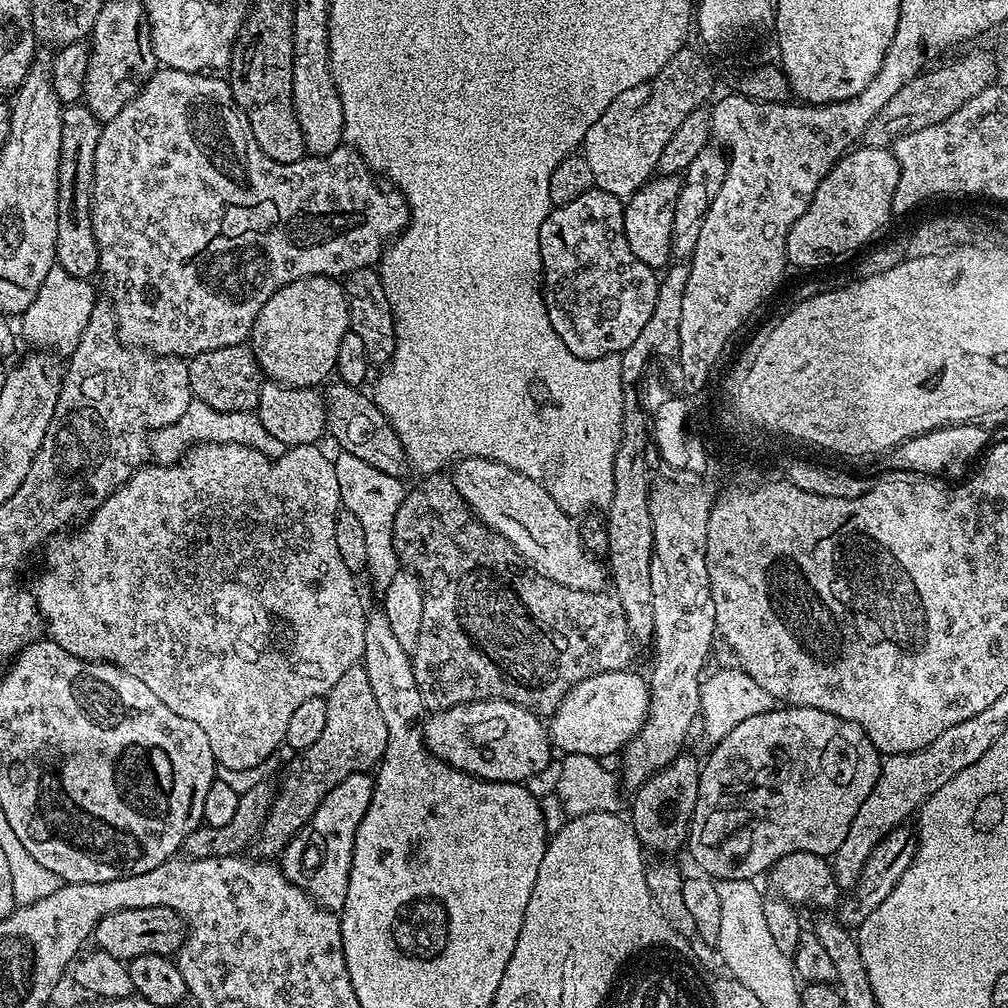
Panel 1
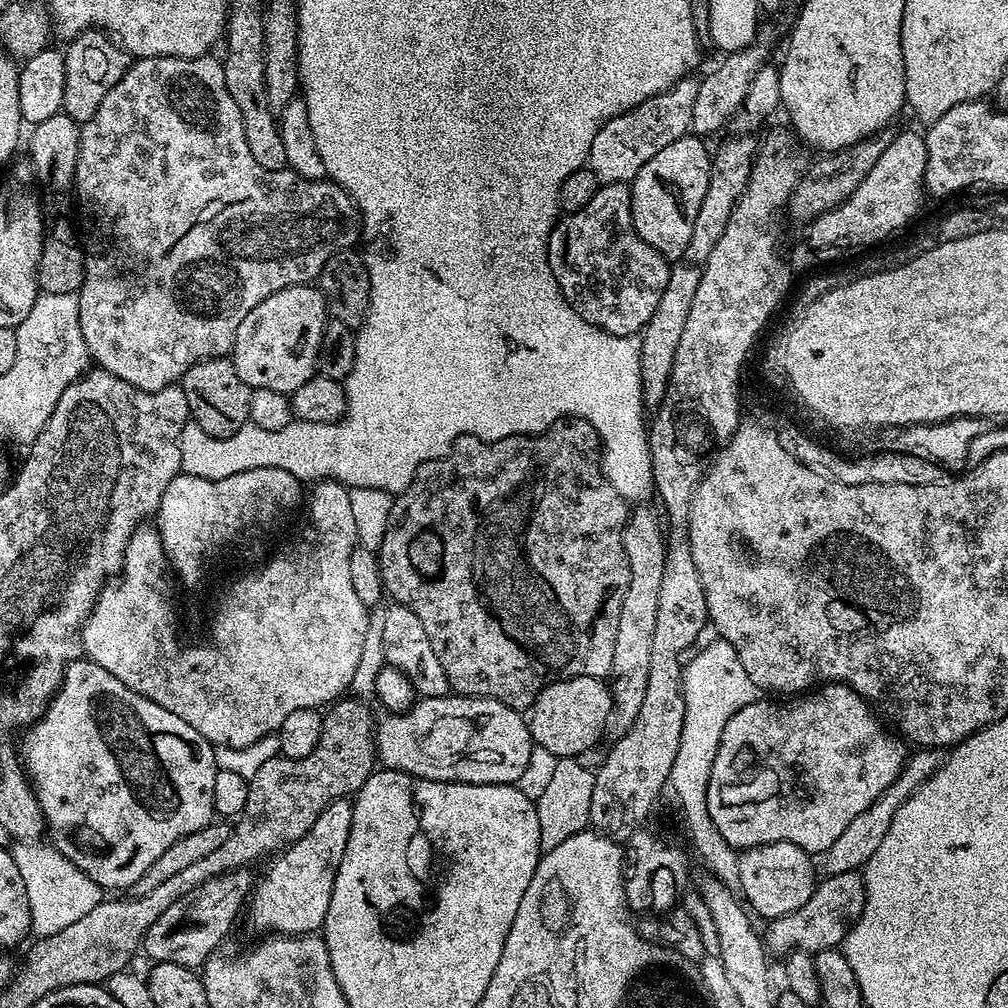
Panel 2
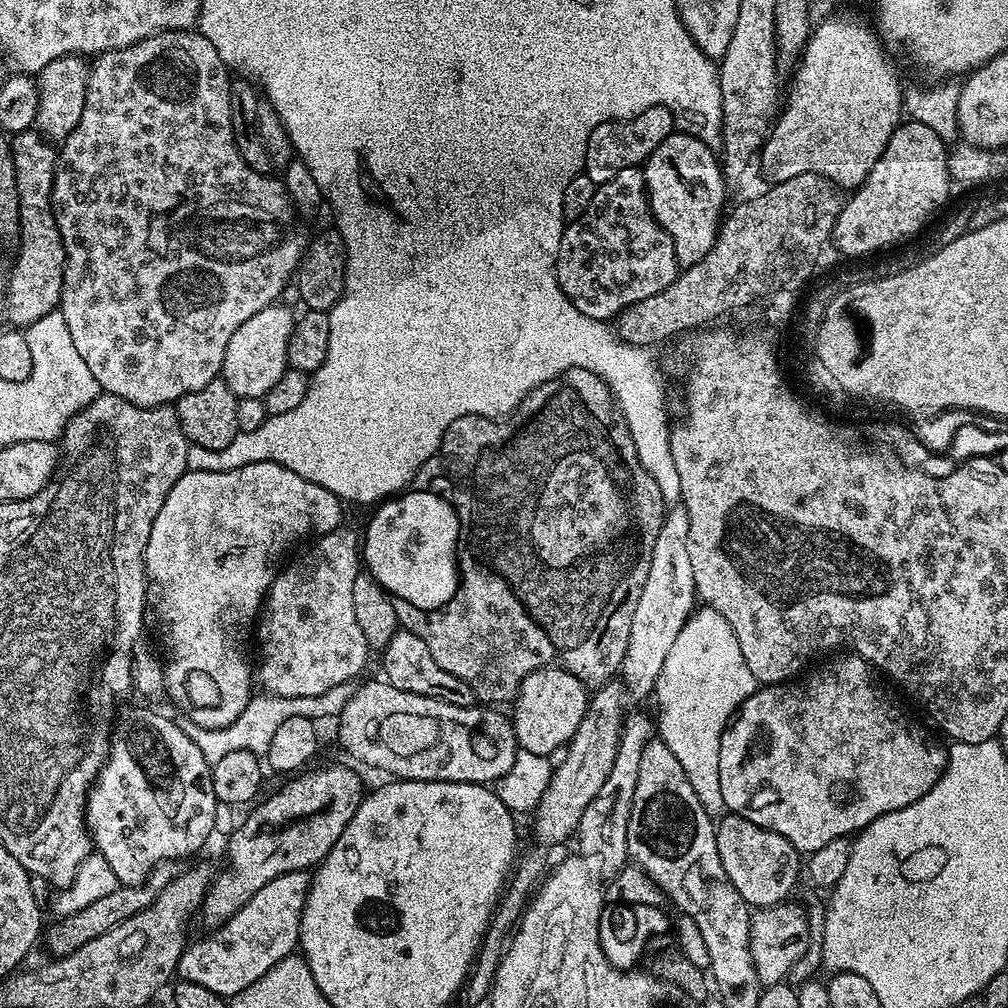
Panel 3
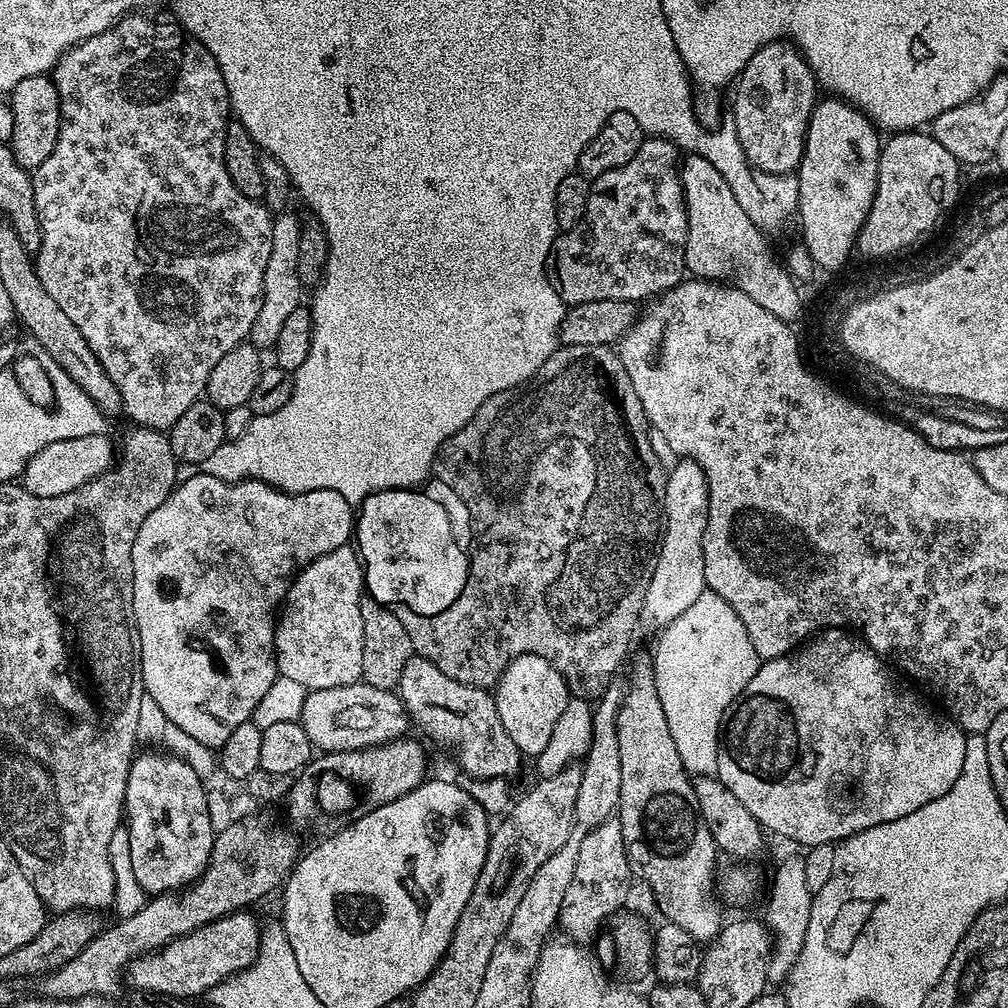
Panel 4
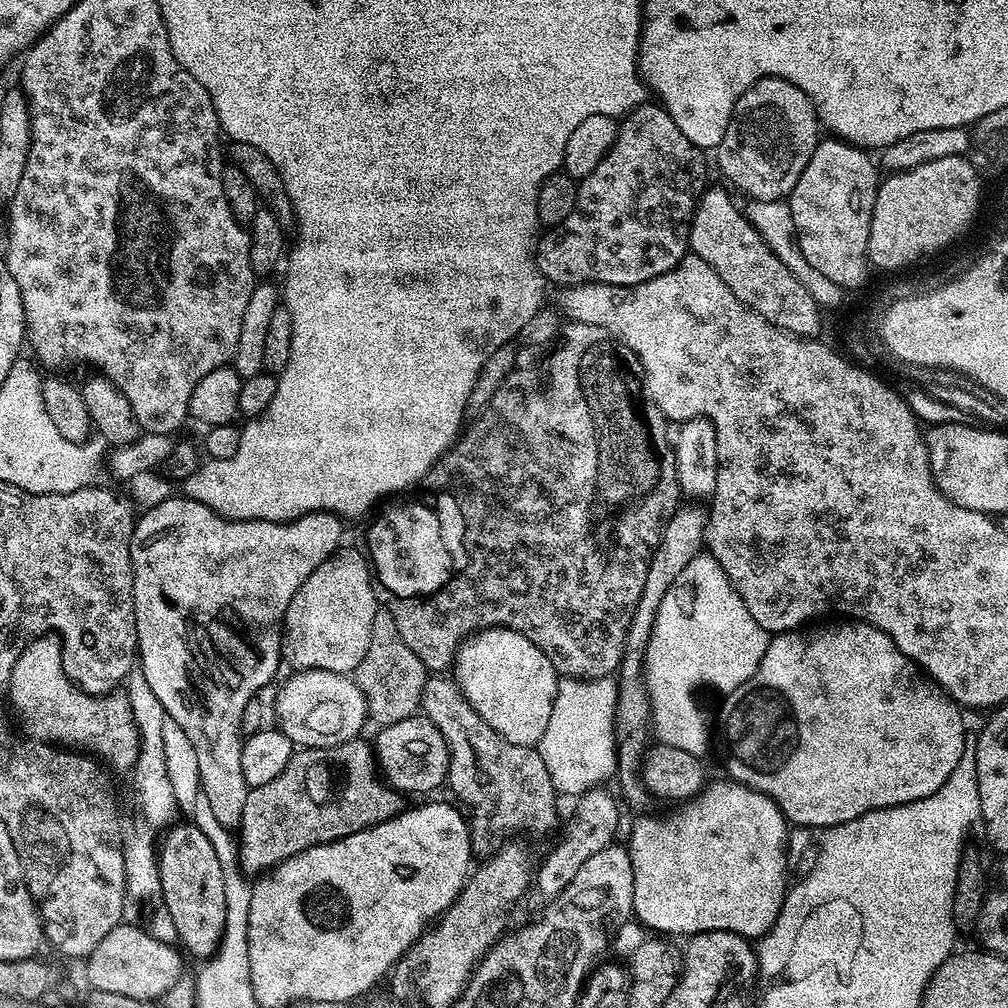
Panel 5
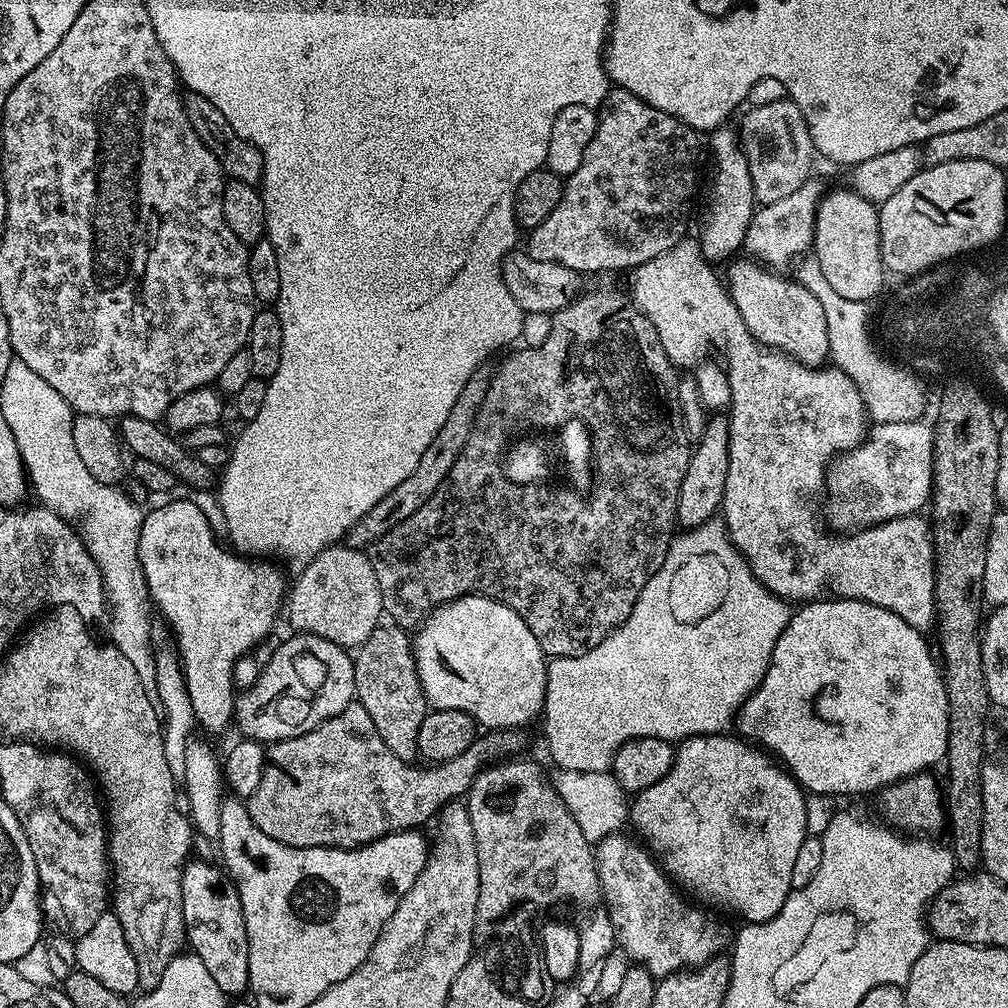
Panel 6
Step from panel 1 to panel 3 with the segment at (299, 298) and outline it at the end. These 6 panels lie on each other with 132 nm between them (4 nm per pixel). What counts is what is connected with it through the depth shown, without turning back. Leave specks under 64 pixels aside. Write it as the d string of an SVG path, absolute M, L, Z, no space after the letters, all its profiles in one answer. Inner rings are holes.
M277 302L268 308L258 310L258 314L254 314L254 318L246 318L246 322L242 322L242 326L238 326L238 330L234 330L230 342L226 345L226 358L222 358L222 370L219 379L226 382L226 386L230 386L230 390L237 398L245 400L246 398L263 398L266 390L270 390L278 383L278 378L282 378L282 374L288 367L288 346L290 344L290 334L294 323L294 315L288 308L283 308L283 303Z

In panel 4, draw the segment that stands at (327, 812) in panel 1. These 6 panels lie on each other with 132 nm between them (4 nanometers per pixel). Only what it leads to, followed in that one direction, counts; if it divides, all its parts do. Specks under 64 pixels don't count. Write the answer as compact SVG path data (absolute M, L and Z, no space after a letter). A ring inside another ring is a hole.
M248 910L231 912L230 915L223 916L220 920L212 920L190 934L180 936L177 940L171 940L164 947L157 948L155 952L137 956L126 969L127 983L129 980L133 989L142 992L157 992L158 994L181 998L193 998L192 996L200 995L203 997L228 976L237 975L255 963L256 955L259 952L262 924L259 924L251 916L252 914Z

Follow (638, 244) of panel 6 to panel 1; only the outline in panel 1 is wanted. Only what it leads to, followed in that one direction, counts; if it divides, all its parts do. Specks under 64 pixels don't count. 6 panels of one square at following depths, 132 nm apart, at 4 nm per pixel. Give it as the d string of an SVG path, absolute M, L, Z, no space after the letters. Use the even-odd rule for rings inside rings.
M594 186L586 194L574 198L574 202L566 202L553 207L551 214L546 218L546 222L542 222L542 226L538 230L538 246L542 254L542 266L544 267L542 291L544 293L544 305L550 318L550 326L554 326L554 334L558 334L558 338L562 338L566 350L570 350L570 354L574 354L583 360L619 356L621 352L624 352L634 343L634 338L638 338L638 334L642 334L646 322L650 322L650 314L654 314L654 302L658 302L660 280L658 279L657 269L646 266L646 262L638 262L638 258L634 258L634 250L630 250L630 242L626 242L624 205L625 201L621 197L606 194L606 190Z

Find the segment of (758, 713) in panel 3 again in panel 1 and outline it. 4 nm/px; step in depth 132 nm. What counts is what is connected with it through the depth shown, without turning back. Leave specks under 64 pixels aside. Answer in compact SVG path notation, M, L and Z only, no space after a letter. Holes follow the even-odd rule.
M777 706L768 712L754 714L754 718L746 718L746 722L738 722L722 739L715 741L708 761L703 761L700 770L700 785L698 786L698 802L694 806L692 821L688 827L686 852L692 855L692 860L697 864L699 871L705 876L721 880L746 880L755 881L755 876L760 876L769 871L776 861L791 852L809 852L828 858L838 850L842 840L850 829L854 816L862 807L862 802L869 798L875 783L880 776L882 754L866 738L866 734L854 722L846 722L846 718L838 718L838 714L826 714L826 710L813 708L794 708L791 706Z

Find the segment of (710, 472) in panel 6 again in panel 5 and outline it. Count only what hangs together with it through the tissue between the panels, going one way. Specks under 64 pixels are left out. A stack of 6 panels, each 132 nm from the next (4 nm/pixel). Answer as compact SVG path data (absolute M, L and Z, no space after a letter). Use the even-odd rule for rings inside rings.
M681 506L672 515L670 522L664 528L660 545L656 547L654 558L650 562L650 570L646 574L646 586L642 586L642 598L638 598L638 610L634 610L634 618L630 622L630 630L624 643L624 659L621 660L618 669L618 691L616 694L616 762L618 780L620 776L621 793L619 792L619 795L627 807L629 804L632 808L644 808L647 806L648 800L650 801L650 793L645 788L640 775L644 753L650 747L650 729L652 727L652 703L648 697L648 687L644 684L644 648L654 630L654 618L658 614L658 606L662 602L662 598L666 598L666 590L670 590L674 578L678 578L678 574L682 574L682 570L686 570L686 565L696 556L701 555L702 549L705 547L704 527L706 525L708 525L708 517L703 507L700 509Z

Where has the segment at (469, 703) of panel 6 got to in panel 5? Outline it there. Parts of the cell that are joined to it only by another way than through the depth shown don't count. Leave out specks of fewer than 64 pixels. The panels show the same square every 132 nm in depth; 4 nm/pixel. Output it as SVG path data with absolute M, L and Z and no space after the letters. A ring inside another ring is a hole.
M481 628L472 633L457 650L455 672L454 683L460 688L461 694L491 728L502 734L502 738L527 748L539 745L542 734L546 734L546 725L550 722L550 710L554 710L558 673L550 658L546 658L546 654L542 654L542 650L538 650L530 638L513 628Z

